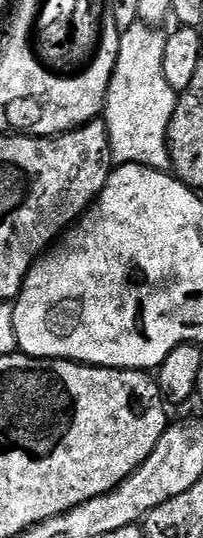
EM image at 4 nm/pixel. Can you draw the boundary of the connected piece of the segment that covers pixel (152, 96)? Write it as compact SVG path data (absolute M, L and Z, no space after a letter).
M136 22L121 34L121 45L117 55L117 65L107 90L107 98L103 109L103 119L109 135L109 154L114 165L142 164L148 168L169 168L169 148L167 142L167 126L171 122L171 114L175 114L179 93L167 82L163 75L163 50L166 33L160 27L144 22Z

